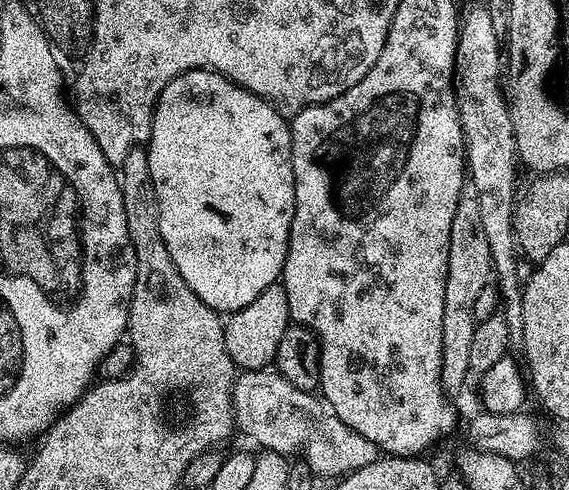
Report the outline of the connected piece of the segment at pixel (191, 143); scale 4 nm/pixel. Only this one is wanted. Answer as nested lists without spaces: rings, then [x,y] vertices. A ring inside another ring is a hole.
[[[195,68],[193,72],[184,72],[174,78],[162,90],[152,114],[152,133],[146,145],[150,162],[150,178],[154,182],[154,194],[158,208],[158,230],[166,242],[166,250],[170,250],[170,258],[174,266],[178,266],[178,274],[186,278],[186,286],[206,302],[215,312],[231,314],[242,310],[242,306],[250,306],[266,286],[277,283],[284,270],[284,259],[288,253],[288,235],[292,229],[292,219],[296,209],[294,198],[294,170],[292,169],[292,130],[289,121],[271,108],[262,98],[252,92],[240,88],[225,76],[218,75],[207,68]]]

